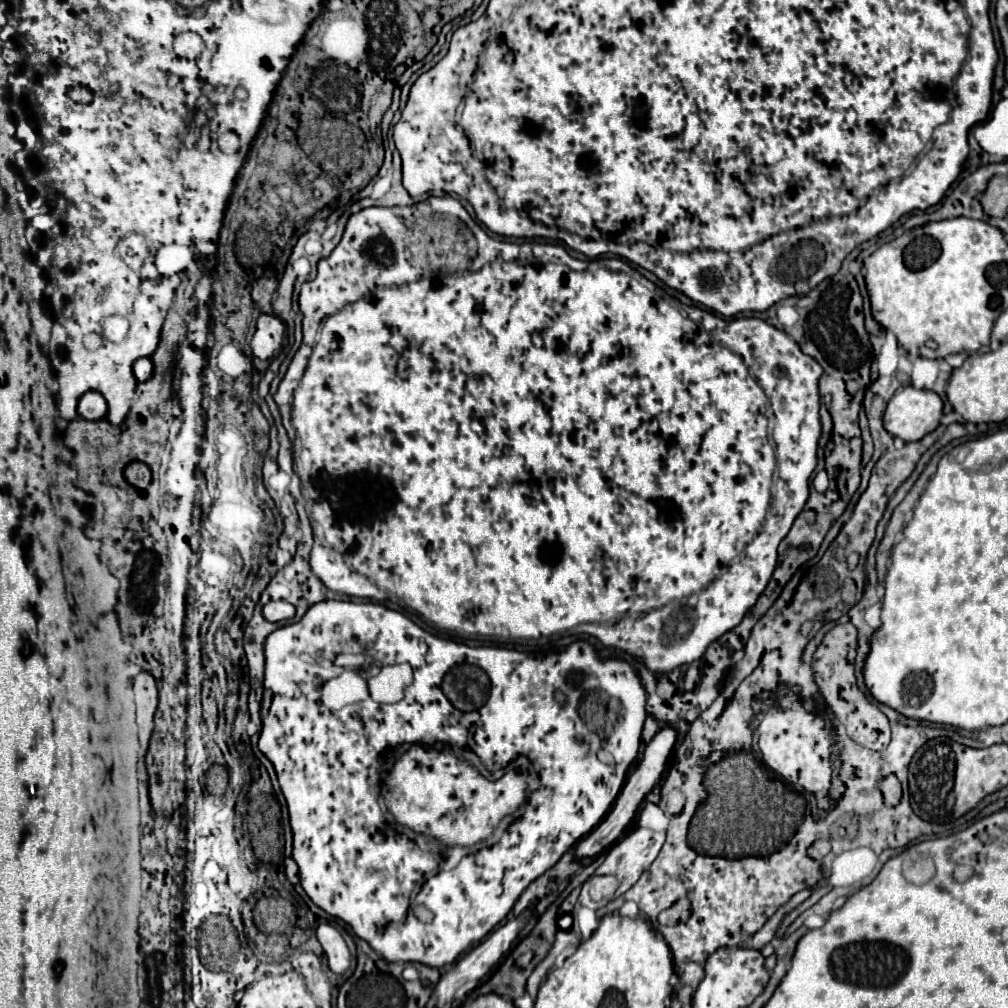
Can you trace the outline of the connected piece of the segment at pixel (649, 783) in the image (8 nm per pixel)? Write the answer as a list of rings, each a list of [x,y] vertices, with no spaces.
[[[662,726],[662,728],[654,734],[654,738],[652,738],[652,740],[646,744],[646,748],[644,748],[642,760],[640,760],[640,762],[636,764],[636,768],[628,774],[628,778],[626,778],[626,782],[624,782],[624,786],[622,786],[618,798],[614,800],[614,806],[612,806],[612,810],[608,812],[608,816],[606,816],[586,838],[582,838],[582,840],[578,842],[576,852],[574,852],[576,858],[592,858],[592,856],[596,856],[596,854],[600,854],[602,850],[606,850],[608,846],[612,846],[612,842],[616,842],[616,840],[624,834],[626,826],[630,824],[630,820],[634,818],[638,806],[642,804],[644,796],[646,796],[646,794],[654,788],[654,784],[660,780],[660,774],[662,774],[662,770],[664,770],[664,766],[666,766],[666,760],[668,760],[672,748],[674,748],[676,736],[678,736],[678,730],[676,730],[674,726]]]

